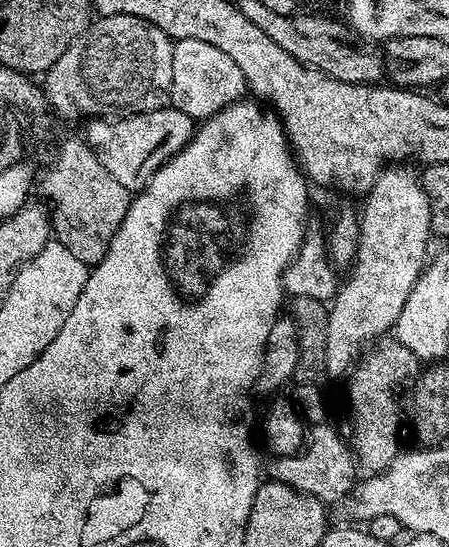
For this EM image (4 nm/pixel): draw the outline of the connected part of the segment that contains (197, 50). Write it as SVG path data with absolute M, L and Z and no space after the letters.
M182 39L175 41L172 64L171 105L195 120L203 120L214 115L229 104L235 104L247 93L243 71L228 54L219 47L202 39Z

